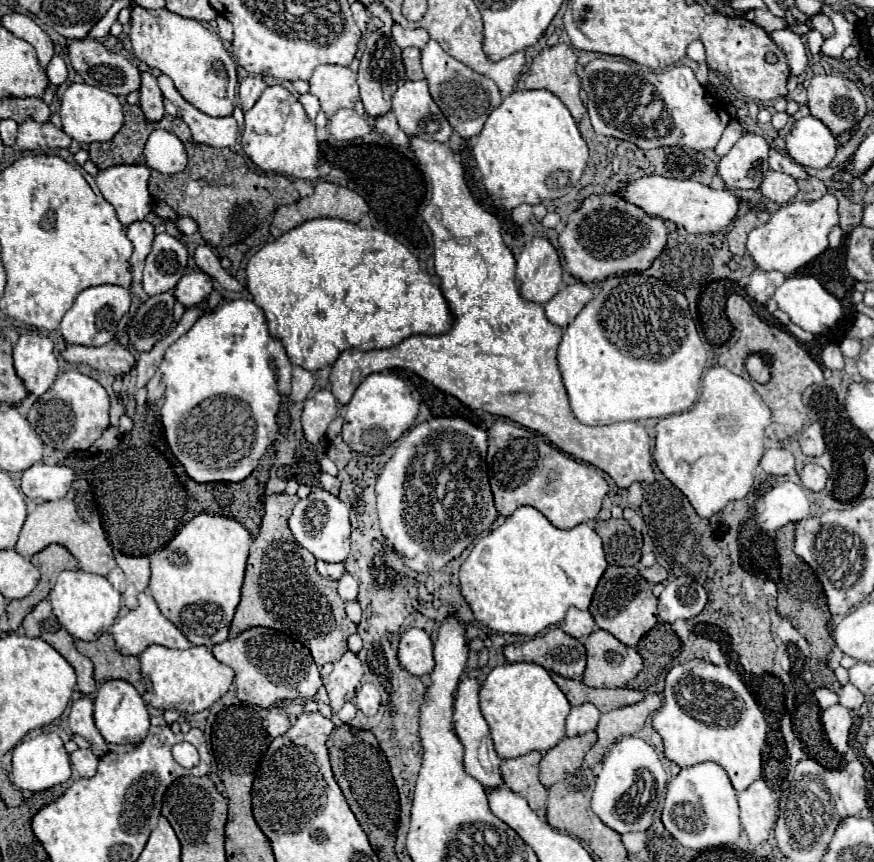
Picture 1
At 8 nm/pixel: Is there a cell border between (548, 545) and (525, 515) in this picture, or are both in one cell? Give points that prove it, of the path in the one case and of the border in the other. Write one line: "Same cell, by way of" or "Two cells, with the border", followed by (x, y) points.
Same cell, by way of (532, 535)

